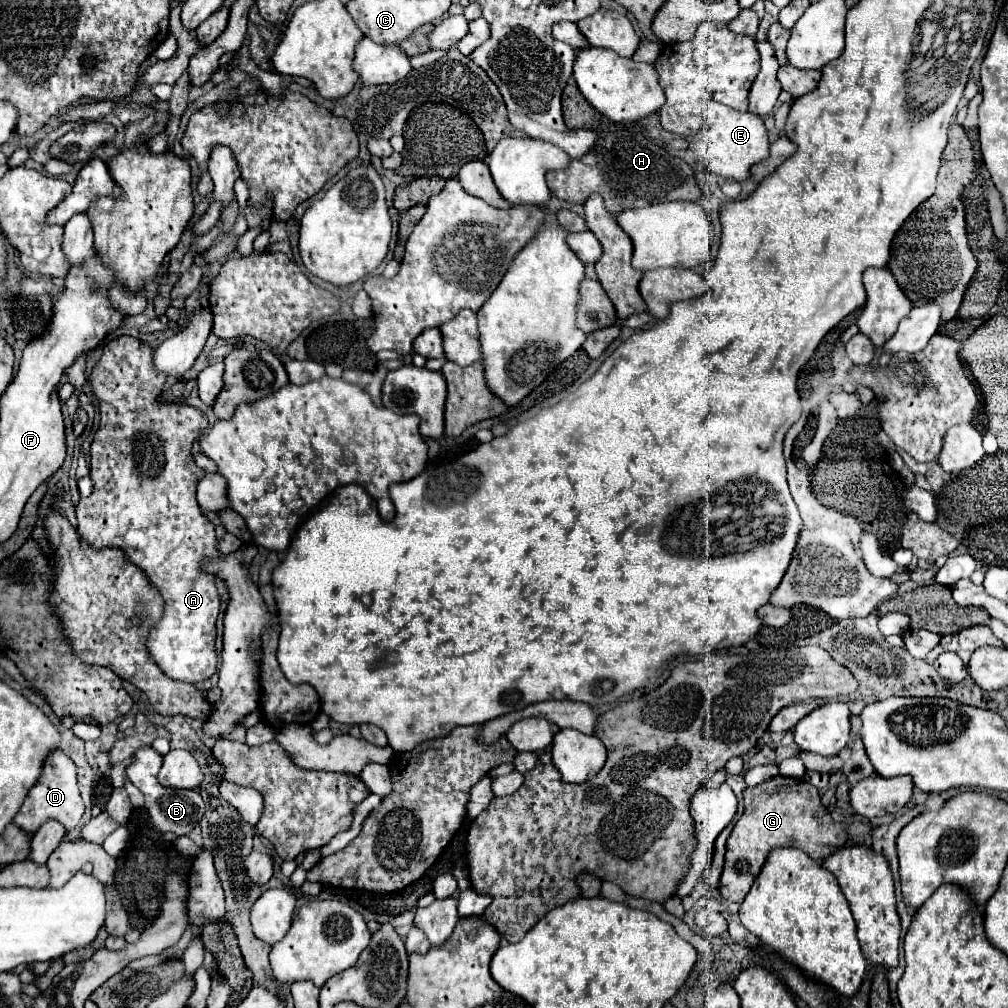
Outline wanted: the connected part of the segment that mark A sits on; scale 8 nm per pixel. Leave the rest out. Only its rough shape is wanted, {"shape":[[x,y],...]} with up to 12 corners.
{"shape":[[131,336],[91,374],[101,410],[77,530],[121,548],[165,614],[147,652],[217,670],[217,550],[191,446],[207,416],[163,398]]}

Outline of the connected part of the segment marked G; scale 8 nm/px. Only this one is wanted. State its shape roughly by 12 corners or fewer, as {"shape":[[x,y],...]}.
{"shape":[[745,788],[719,892],[743,902],[775,846],[825,860],[847,844],[817,788]]}

